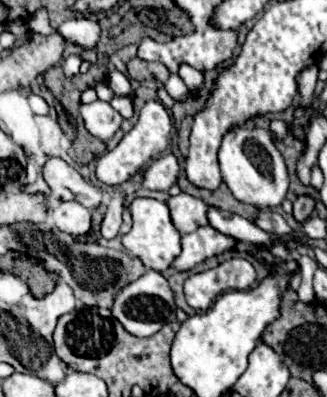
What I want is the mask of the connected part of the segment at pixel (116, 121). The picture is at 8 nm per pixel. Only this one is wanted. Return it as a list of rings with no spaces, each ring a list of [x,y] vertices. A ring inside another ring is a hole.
[[[100,99],[90,105],[82,105],[80,113],[84,117],[86,129],[102,141],[110,141],[124,121],[122,115],[110,103],[104,103]]]

